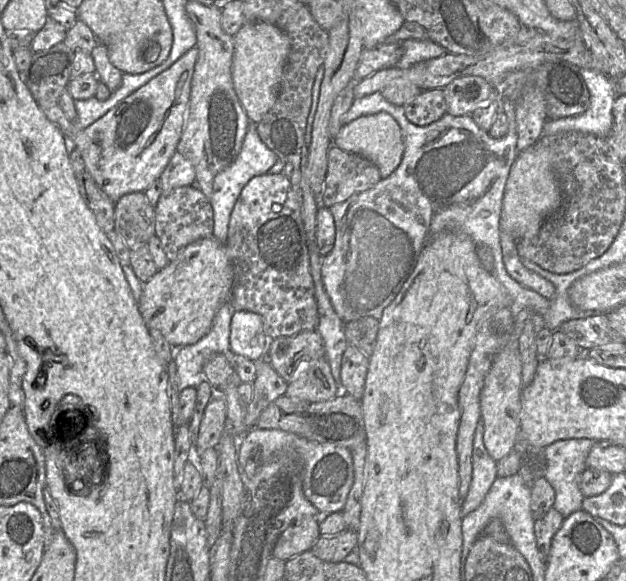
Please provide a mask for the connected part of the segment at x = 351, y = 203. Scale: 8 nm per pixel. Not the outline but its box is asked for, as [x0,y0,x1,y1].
[321,91,550,324]

